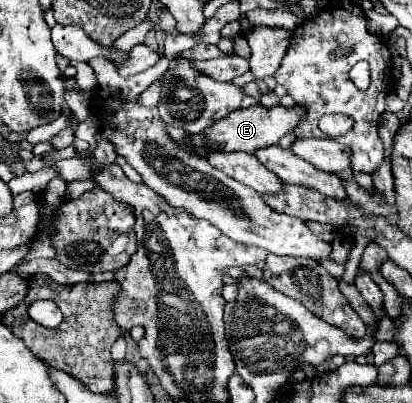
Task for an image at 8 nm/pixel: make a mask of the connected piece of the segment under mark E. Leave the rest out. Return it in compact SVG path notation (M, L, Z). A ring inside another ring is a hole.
M255 104L251 108L245 108L245 110L235 110L231 112L229 116L221 118L219 122L215 122L213 126L205 128L203 132L197 132L197 134L187 134L185 142L179 142L175 140L177 146L181 148L193 148L197 156L203 156L207 158L209 156L209 150L215 148L215 150L221 150L221 152L257 152L261 148L267 148L267 146L273 146L279 142L279 138L287 132L293 132L295 130L295 124L301 120L303 116L303 108L295 106L291 110L283 108L283 106L275 106L275 108L265 108L261 104Z

